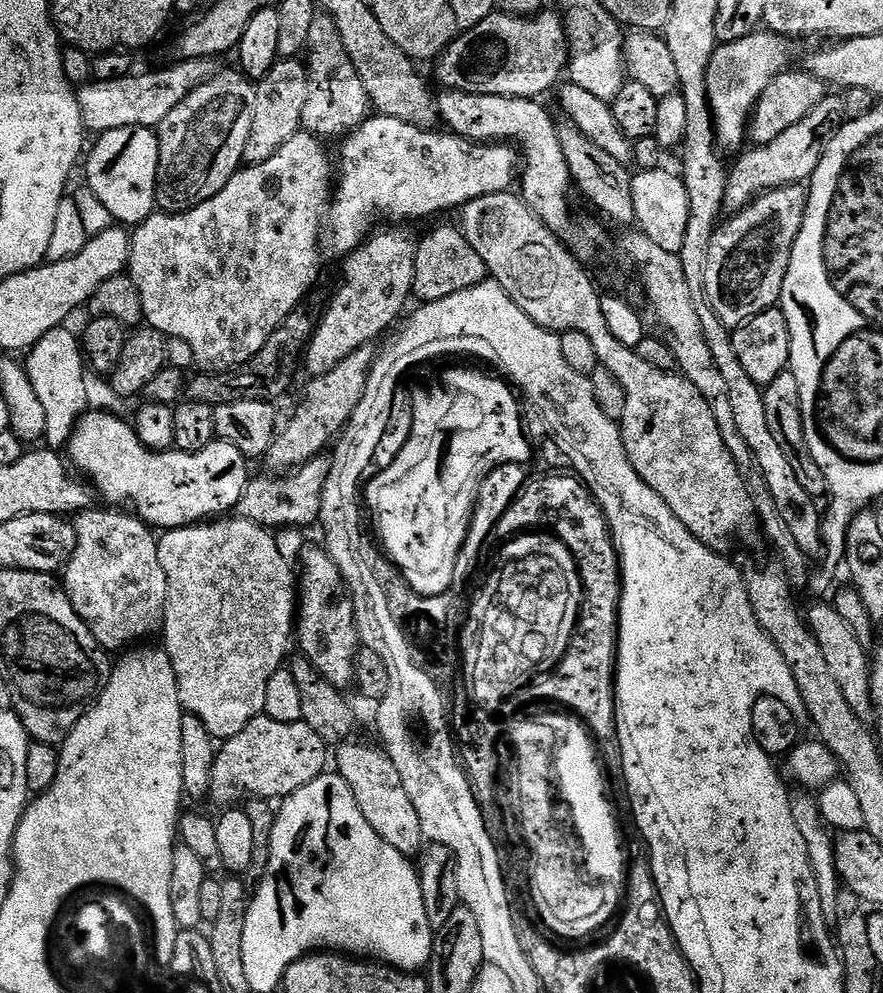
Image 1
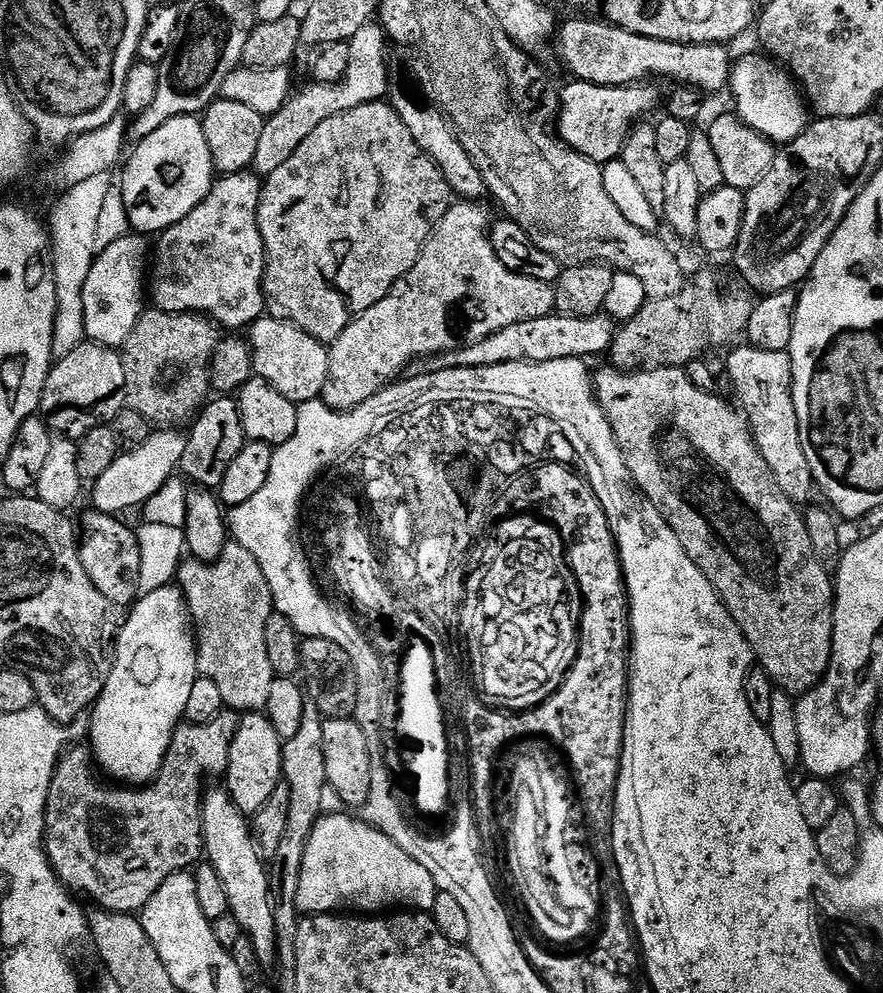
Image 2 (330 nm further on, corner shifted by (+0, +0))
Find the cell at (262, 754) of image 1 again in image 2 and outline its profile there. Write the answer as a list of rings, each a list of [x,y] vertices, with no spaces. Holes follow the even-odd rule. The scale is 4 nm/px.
[[[232,710],[218,713],[205,724],[181,723],[172,736],[155,780],[143,786],[105,782],[98,775],[87,747],[69,747],[56,764],[44,811],[44,851],[61,884],[73,893],[89,896],[93,905],[111,912],[136,914],[146,907],[168,876],[191,869],[201,859],[204,846],[200,783],[204,776],[223,777],[227,773],[228,748],[239,724],[240,716]]]

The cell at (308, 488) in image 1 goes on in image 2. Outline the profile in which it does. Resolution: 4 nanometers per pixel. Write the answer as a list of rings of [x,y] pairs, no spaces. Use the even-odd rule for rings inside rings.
[[[553,314],[542,318],[530,318],[526,322],[514,322],[514,326],[506,326],[490,338],[482,338],[482,342],[474,342],[474,346],[459,348],[453,352],[440,352],[436,356],[425,356],[423,360],[413,360],[406,372],[409,377],[422,376],[438,370],[454,370],[455,368],[481,368],[482,366],[498,366],[506,362],[554,362],[558,358],[578,358],[584,360],[588,356],[600,356],[609,351],[612,340],[618,331],[611,316],[561,316]]]

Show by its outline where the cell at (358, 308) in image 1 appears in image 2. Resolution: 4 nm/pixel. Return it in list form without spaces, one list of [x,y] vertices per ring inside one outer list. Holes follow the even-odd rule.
[[[377,102],[375,104],[363,104],[354,106],[354,110],[346,110],[342,114],[334,114],[334,118],[326,118],[322,126],[278,166],[263,181],[260,193],[260,205],[258,206],[258,230],[262,234],[264,253],[266,254],[266,266],[264,267],[264,306],[269,317],[274,319],[292,321],[306,334],[312,335],[321,344],[328,346],[332,341],[350,326],[352,320],[357,320],[374,302],[382,302],[390,294],[390,290],[401,278],[411,270],[418,262],[422,254],[428,235],[432,233],[436,223],[446,214],[446,210],[454,203],[452,188],[444,180],[442,170],[429,156],[414,142],[410,130],[406,130],[406,122],[398,118],[398,114],[392,109],[391,103]]]

